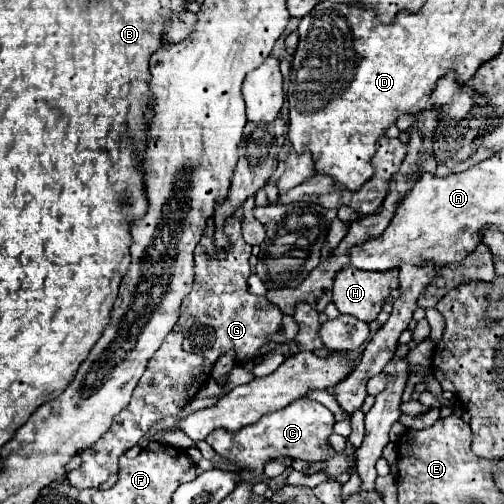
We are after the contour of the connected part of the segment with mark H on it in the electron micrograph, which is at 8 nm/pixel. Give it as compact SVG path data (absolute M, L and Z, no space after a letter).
M354 266L338 270L334 276L334 304L342 314L354 314L362 322L372 322L382 310L384 298L398 288L398 270L368 272Z

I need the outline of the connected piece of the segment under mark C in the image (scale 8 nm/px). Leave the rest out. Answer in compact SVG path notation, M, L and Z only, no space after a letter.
M300 398L278 412L270 412L262 416L256 424L250 424L234 434L226 430L214 430L214 434L210 434L206 442L216 450L216 454L230 458L238 462L242 468L260 474L264 462L274 460L278 456L300 458L308 462L324 460L328 454L332 454L332 448L328 446L328 436L332 434L334 422L336 422L334 414L324 404L308 398Z

